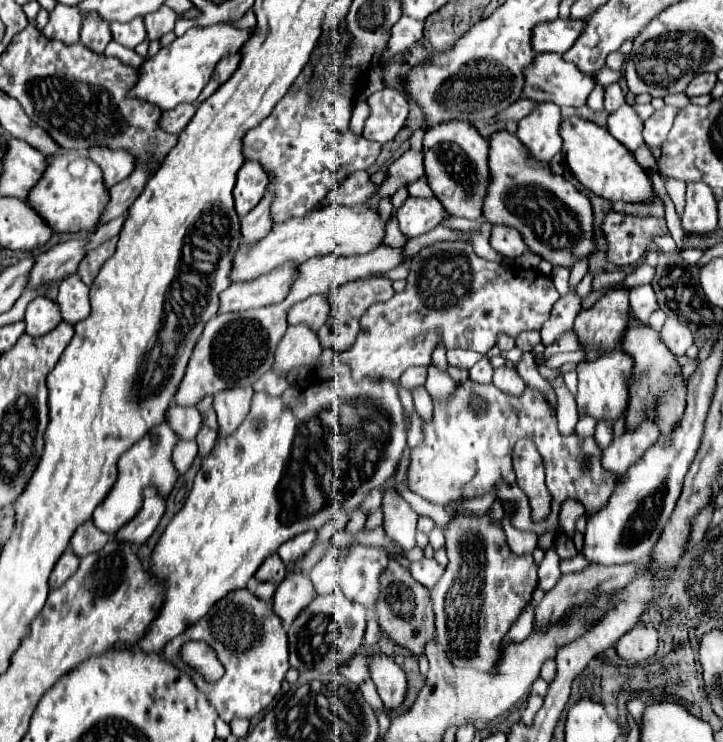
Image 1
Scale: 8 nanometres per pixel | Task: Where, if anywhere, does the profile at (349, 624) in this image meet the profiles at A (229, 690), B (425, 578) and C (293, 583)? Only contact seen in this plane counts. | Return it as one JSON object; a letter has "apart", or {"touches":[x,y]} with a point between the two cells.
{"A":{"touches":[288,648]},"B":"apart","C":{"touches":[299,613]}}

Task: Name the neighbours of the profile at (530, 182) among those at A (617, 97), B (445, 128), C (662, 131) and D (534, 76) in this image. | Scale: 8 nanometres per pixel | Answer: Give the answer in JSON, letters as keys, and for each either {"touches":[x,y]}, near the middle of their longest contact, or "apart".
{"A":"apart","B":{"touches":[489,178]},"C":"apart","D":"apart"}

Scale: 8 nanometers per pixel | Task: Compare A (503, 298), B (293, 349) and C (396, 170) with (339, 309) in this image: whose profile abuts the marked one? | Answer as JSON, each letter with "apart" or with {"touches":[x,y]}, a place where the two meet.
{"A":{"touches":[361,318]},"B":{"touches":[318,340]},"C":"apart"}

